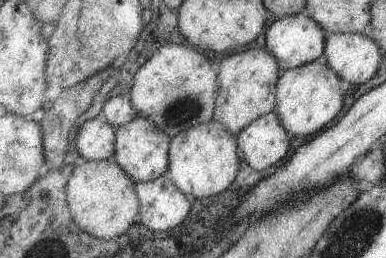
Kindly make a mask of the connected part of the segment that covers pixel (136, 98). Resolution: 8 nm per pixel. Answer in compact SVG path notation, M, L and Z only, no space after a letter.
M165 44L141 67L134 78L129 95L138 114L150 118L163 132L174 137L193 127L209 123L216 115L217 100L220 94L220 73L218 67L202 51L193 50L183 44Z

